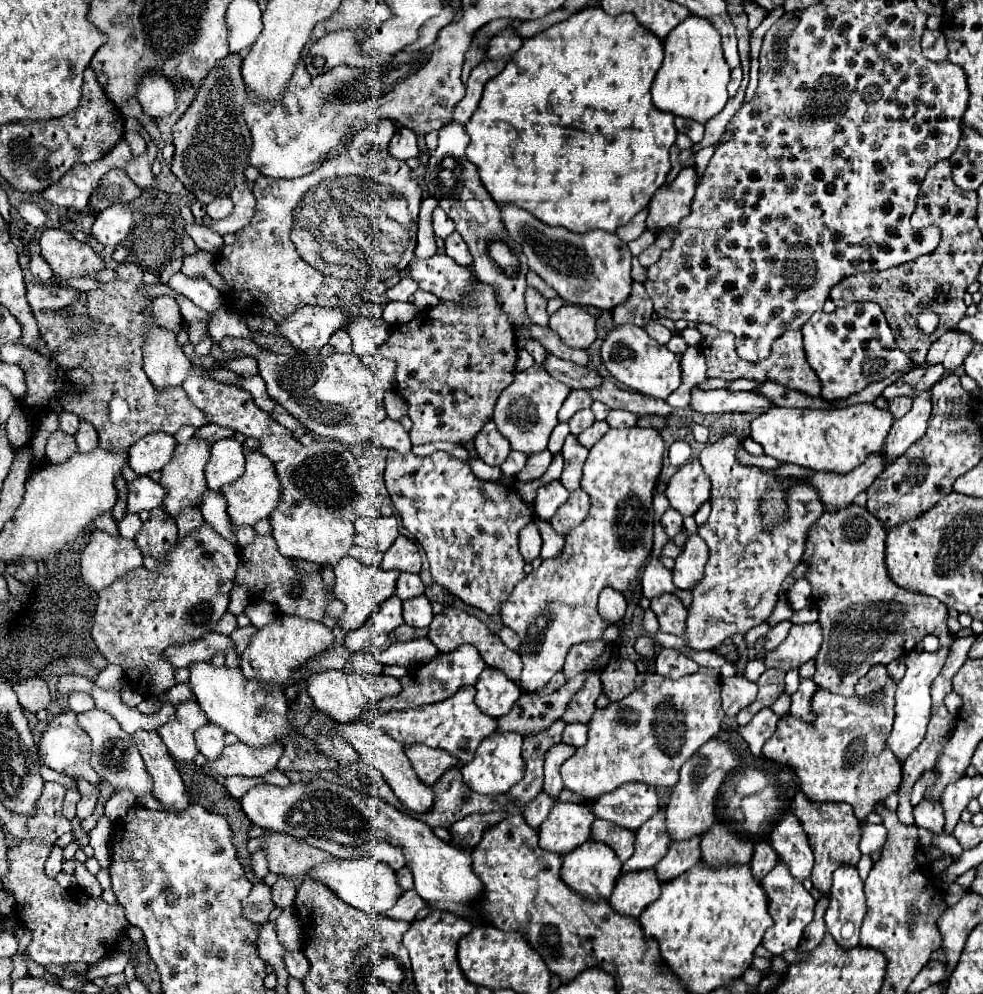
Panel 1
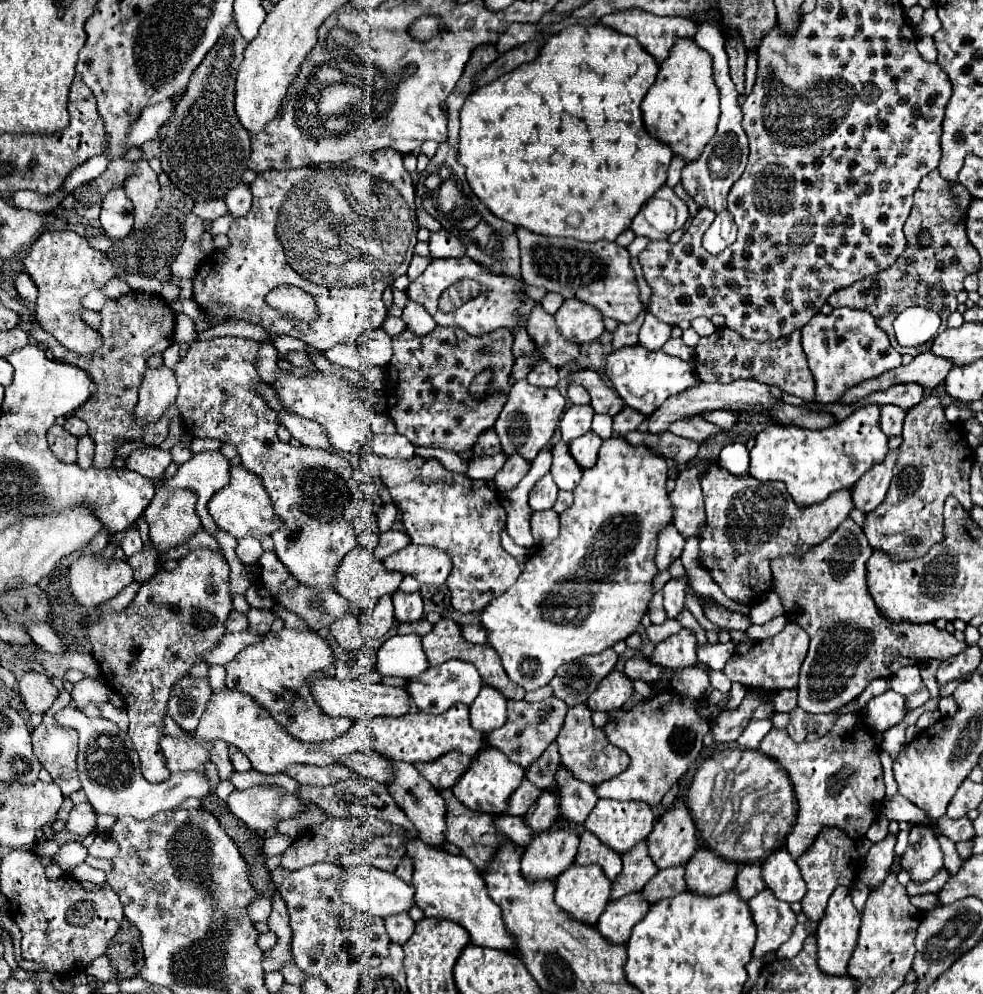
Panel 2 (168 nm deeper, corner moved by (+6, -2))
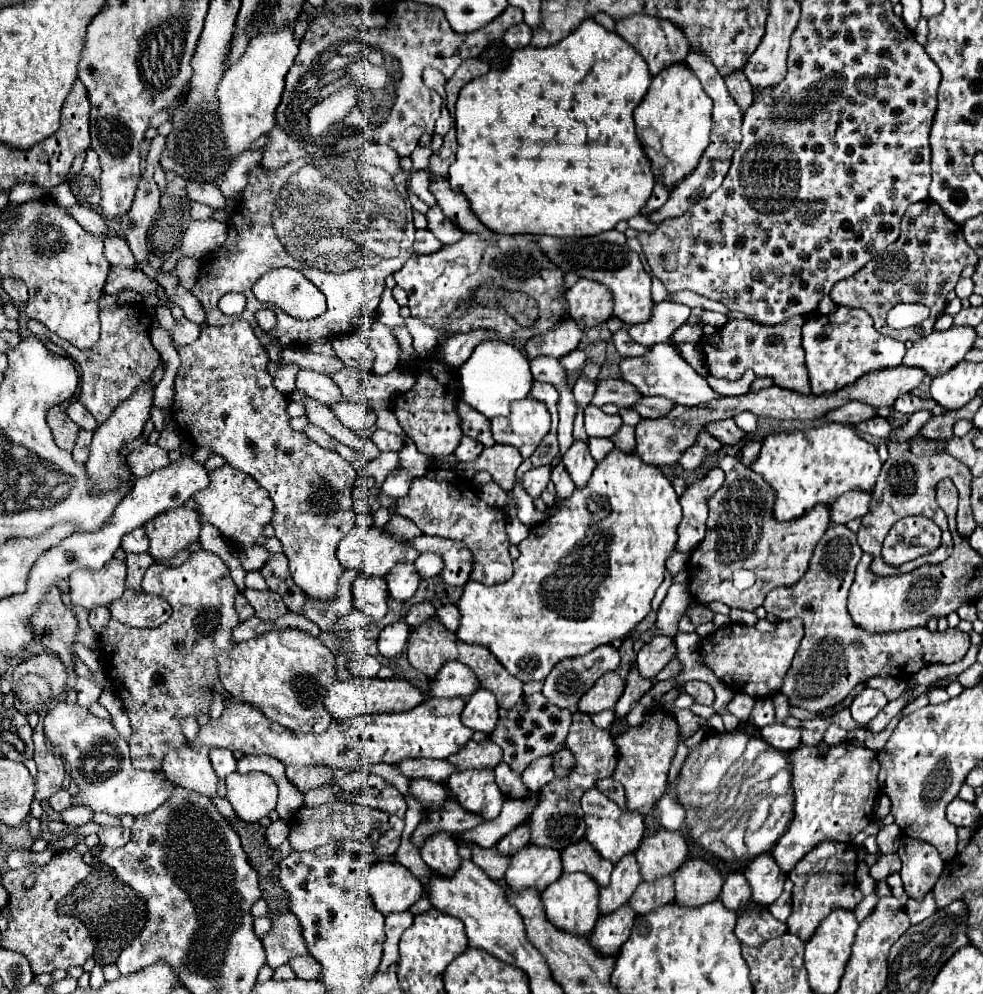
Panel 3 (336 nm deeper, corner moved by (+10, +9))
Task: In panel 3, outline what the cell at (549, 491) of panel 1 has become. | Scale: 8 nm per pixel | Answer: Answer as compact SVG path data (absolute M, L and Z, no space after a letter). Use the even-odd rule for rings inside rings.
M538 466L538 468L532 468L528 470L524 476L522 476L522 488L532 496L532 498L538 498L542 494L542 490L546 488L546 484L550 482L550 468L548 466Z

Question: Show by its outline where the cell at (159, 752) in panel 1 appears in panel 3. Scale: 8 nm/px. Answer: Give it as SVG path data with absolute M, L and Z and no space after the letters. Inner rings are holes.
M196 550L192 552L192 556L182 564L182 566L176 566L176 568L168 568L164 564L152 564L146 574L144 574L144 580L142 580L142 588L144 592L150 592L154 596L160 596L164 598L170 606L172 606L172 616L158 628L132 628L132 626L124 626L120 622L114 622L110 620L108 628L102 632L100 636L100 648L102 648L102 662L104 662L104 670L106 674L110 676L112 680L112 688L116 692L116 696L122 700L122 706L130 718L130 726L132 726L132 738L130 738L130 760L132 760L132 766L136 770L160 770L162 768L162 760L166 756L168 750L172 748L178 748L184 744L186 736L182 734L182 720L186 716L200 716L200 714L208 714L210 712L210 706L214 702L214 690L216 690L216 680L218 680L218 664L216 664L216 656L222 654L222 652L228 652L232 646L234 646L234 640L232 640L232 630L238 626L238 612L234 608L234 598L238 594L238 588L234 584L234 580L230 578L230 570L228 566L212 552L206 552L206 550Z

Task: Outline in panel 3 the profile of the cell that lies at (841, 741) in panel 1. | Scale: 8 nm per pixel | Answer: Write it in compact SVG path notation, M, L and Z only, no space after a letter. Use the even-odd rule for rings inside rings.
M842 742L838 746L832 746L826 756L818 756L816 748L800 744L796 750L790 752L792 760L792 790L794 790L794 818L784 832L784 836L778 840L778 844L772 850L772 858L780 866L782 872L790 872L810 850L814 850L820 842L840 842L840 844L850 844L858 832L862 832L870 820L874 818L874 802L878 798L878 756L876 752Z

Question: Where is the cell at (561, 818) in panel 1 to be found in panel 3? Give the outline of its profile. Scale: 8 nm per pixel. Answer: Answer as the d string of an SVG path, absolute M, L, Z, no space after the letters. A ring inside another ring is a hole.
M526 846L522 848L522 852L518 852L518 856L510 858L510 866L504 878L510 890L514 892L520 892L524 888L544 892L560 876L562 876L562 860L558 850Z

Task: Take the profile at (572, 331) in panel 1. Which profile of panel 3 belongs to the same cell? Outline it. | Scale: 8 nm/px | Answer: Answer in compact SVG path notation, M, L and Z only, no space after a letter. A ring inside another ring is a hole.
M580 278L572 288L568 288L566 300L570 306L570 316L578 324L596 326L612 316L612 292L596 280Z

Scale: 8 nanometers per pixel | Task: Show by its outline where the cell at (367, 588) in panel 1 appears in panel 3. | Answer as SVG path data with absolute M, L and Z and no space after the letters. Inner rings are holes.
M356 526L338 544L338 560L342 562L342 566L354 568L358 574L366 574L366 576L382 578L382 576L386 576L386 572L390 572L390 568L394 568L394 564L398 564L402 560L414 562L416 558L418 558L418 552L412 548L410 542L394 538L386 528L378 528L378 526Z

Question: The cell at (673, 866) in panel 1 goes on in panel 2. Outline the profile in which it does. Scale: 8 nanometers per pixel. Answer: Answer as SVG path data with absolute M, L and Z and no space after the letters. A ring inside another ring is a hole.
M674 865L660 869L642 889L642 895L648 903L656 903L658 899L666 899L670 895L676 895L678 891L686 889L684 881L684 865Z

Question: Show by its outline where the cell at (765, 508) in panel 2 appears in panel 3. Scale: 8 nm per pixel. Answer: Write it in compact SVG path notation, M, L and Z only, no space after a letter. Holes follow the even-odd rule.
M734 456L718 458L716 464L726 472L726 480L722 488L706 500L706 536L690 554L688 590L700 604L720 600L730 608L754 612L762 606L770 590L778 586L792 586L806 574L814 546L828 528L830 510L814 508L814 512L808 512L798 520L790 520L790 524L778 524L772 518L774 492L770 492L770 486L766 486L762 476L746 468ZM740 568L756 574L756 584L752 588L736 588L734 572Z

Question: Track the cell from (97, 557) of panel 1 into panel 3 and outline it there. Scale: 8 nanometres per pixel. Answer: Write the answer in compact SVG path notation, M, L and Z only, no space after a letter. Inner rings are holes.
M114 558L98 572L74 572L74 576L70 576L70 600L86 612L98 606L110 606L124 594L124 582L126 562Z

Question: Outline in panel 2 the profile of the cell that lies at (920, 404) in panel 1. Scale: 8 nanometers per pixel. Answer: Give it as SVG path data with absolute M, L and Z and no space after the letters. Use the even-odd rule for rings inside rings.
M890 449L882 459L882 463L876 463L870 471L866 471L866 475L862 475L862 479L858 479L858 483L852 489L854 507L868 513L874 507L878 507L878 503L882 503L882 499L886 497L898 455L900 455L900 449Z

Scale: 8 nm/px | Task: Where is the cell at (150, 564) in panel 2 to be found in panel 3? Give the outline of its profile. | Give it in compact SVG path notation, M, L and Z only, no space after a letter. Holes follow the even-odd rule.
M128 554L126 564L126 590L120 600L110 604L110 618L126 626L160 626L170 618L170 604L166 600L158 600L142 592L140 586L144 572L148 570L148 566L154 564L154 560L150 558L150 554Z

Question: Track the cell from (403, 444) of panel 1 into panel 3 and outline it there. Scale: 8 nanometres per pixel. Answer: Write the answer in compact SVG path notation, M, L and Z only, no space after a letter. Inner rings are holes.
M376 430L370 438L372 438L372 442L374 442L374 444L378 444L378 448L380 448L380 450L384 450L384 452L388 452L388 450L400 450L400 448L402 448L402 444L404 444L404 442L402 442L402 438L398 438L398 436L396 436L396 434L392 434L392 432L386 432L386 430ZM388 442L390 442L390 444L394 442L394 444L396 444L396 448L386 448L386 446L382 448L382 444L388 444Z

